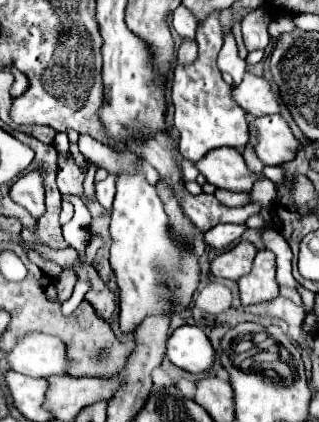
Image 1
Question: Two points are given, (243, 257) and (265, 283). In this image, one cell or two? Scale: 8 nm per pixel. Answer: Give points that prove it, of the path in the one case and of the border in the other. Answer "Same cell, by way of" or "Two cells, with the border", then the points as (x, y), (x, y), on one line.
Two cells, with the border (237, 282), (239, 279), (241, 279), (241, 277), (244, 277), (245, 275), (248, 275), (251, 272), (253, 261), (255, 260), (258, 251)

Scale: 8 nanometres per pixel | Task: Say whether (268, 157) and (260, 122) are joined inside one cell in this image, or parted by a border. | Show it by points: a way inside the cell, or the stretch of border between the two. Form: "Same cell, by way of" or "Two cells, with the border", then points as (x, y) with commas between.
Same cell, by way of (270, 139)

